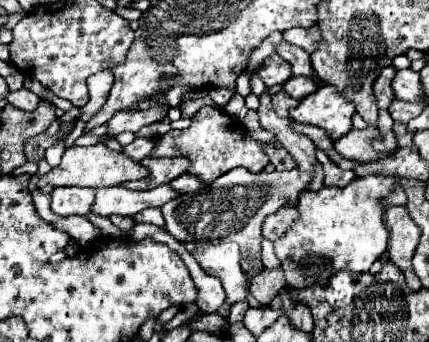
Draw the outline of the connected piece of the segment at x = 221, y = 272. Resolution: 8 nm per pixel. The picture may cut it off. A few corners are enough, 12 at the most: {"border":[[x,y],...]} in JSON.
{"border":[[235,243],[197,245],[195,259],[221,279],[227,295],[218,315],[247,301],[247,279]]}

